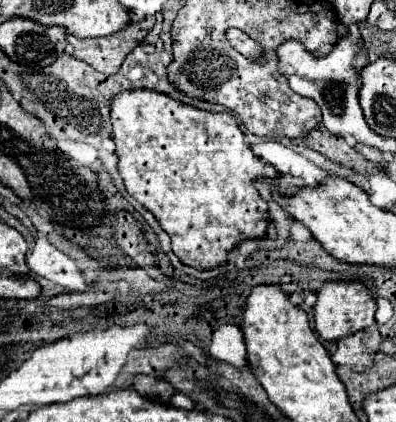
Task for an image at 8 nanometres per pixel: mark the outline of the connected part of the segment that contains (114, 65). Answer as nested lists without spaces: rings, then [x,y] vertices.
[[[145,16],[141,22],[129,22],[123,30],[103,38],[75,38],[67,36],[67,42],[73,48],[73,56],[91,64],[103,74],[117,74],[125,56],[139,46],[145,36],[151,32],[155,16]]]

